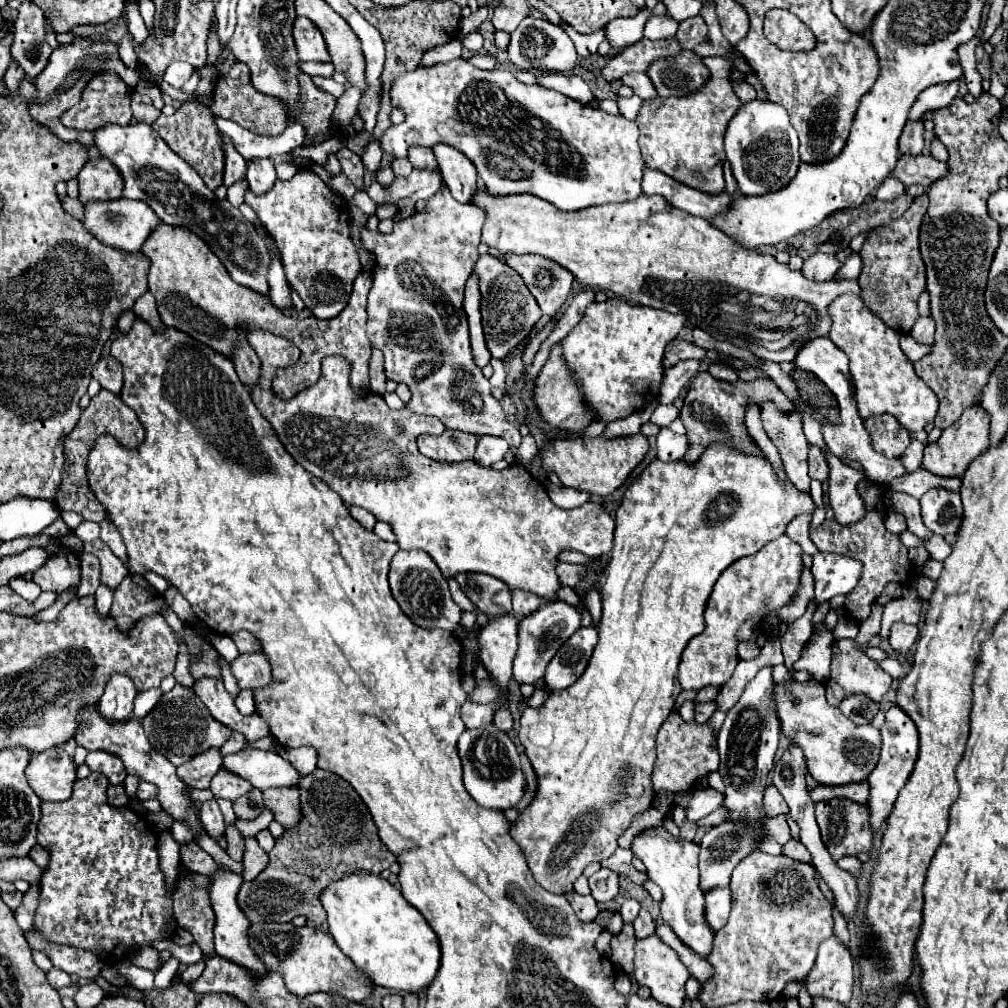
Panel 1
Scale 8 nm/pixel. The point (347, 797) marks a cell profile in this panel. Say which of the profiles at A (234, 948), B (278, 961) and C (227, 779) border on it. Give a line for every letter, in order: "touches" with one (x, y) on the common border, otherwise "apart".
A: touches (239, 905)
B: touches (271, 921)
C: apart

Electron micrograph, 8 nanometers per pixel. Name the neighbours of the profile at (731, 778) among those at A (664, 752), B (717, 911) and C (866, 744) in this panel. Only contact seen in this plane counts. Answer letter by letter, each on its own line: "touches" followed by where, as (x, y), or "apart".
A: touches (718, 758)
B: apart
C: touches (775, 709)

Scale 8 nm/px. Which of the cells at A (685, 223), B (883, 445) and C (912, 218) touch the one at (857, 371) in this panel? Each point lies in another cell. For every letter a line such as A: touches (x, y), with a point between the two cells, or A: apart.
A: touches (834, 301)
B: touches (892, 417)
C: touches (878, 316)

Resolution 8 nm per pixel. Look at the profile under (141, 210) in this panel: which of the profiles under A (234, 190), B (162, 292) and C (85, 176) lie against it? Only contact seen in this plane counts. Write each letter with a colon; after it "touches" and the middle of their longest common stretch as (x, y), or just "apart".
A: apart
B: touches (149, 235)
C: touches (100, 200)

